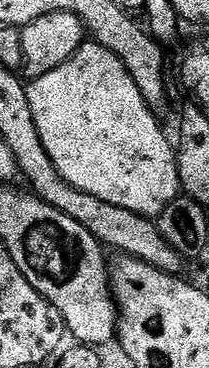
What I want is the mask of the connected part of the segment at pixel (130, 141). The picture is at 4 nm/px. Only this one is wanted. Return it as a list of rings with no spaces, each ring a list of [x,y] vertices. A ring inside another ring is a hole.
[[[86,42],[76,51],[74,58],[70,58],[70,62],[62,62],[62,66],[58,66],[58,70],[50,70],[50,74],[42,74],[42,78],[31,81],[27,85],[27,89],[30,110],[34,110],[34,122],[38,126],[42,146],[46,150],[46,154],[50,154],[50,162],[54,162],[58,174],[62,174],[62,178],[66,178],[66,182],[70,182],[70,186],[74,186],[86,194],[94,194],[94,198],[102,198],[102,202],[110,202],[110,206],[122,206],[122,210],[134,210],[134,214],[149,218],[159,217],[167,204],[181,195],[180,175],[176,165],[177,149],[174,147],[173,141],[171,144],[167,134],[160,129],[160,124],[156,121],[157,113],[148,105],[146,98],[142,98],[142,90],[138,90],[134,78],[130,78],[130,70],[126,70],[124,63],[113,52],[106,50],[98,43]]]

